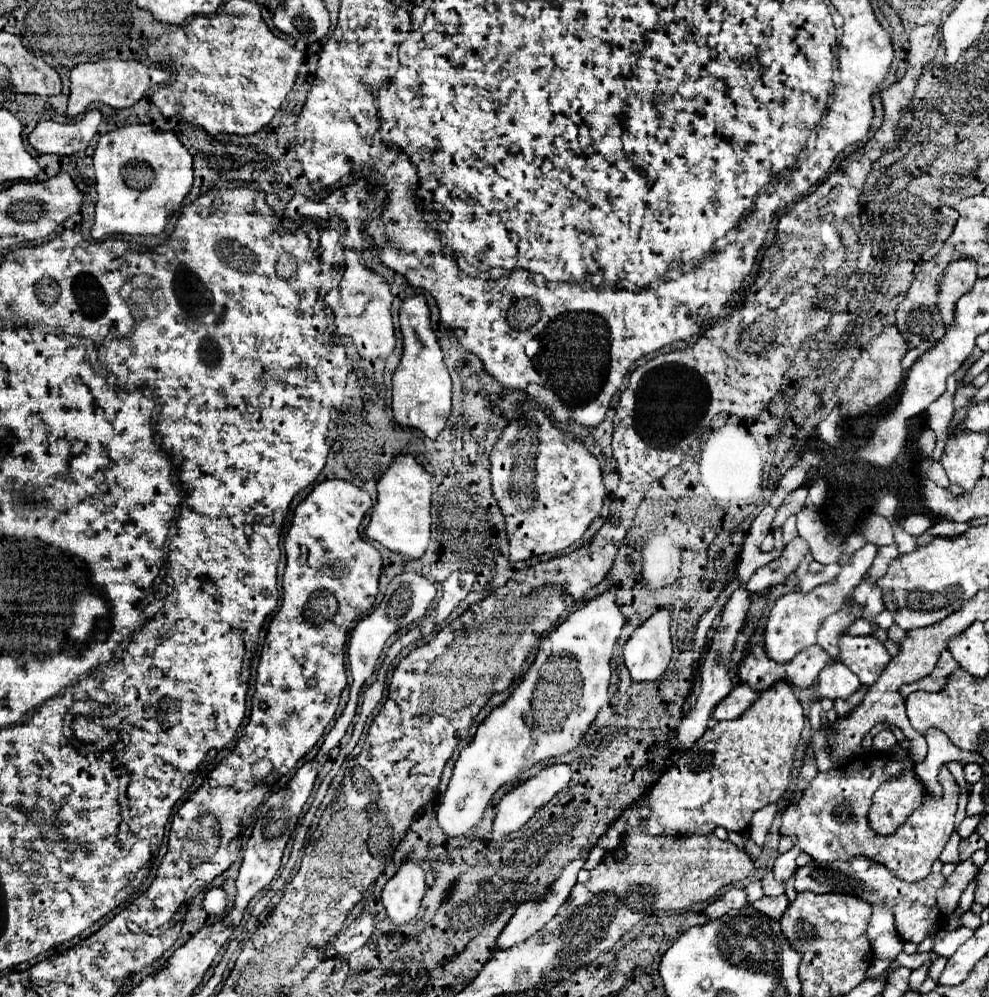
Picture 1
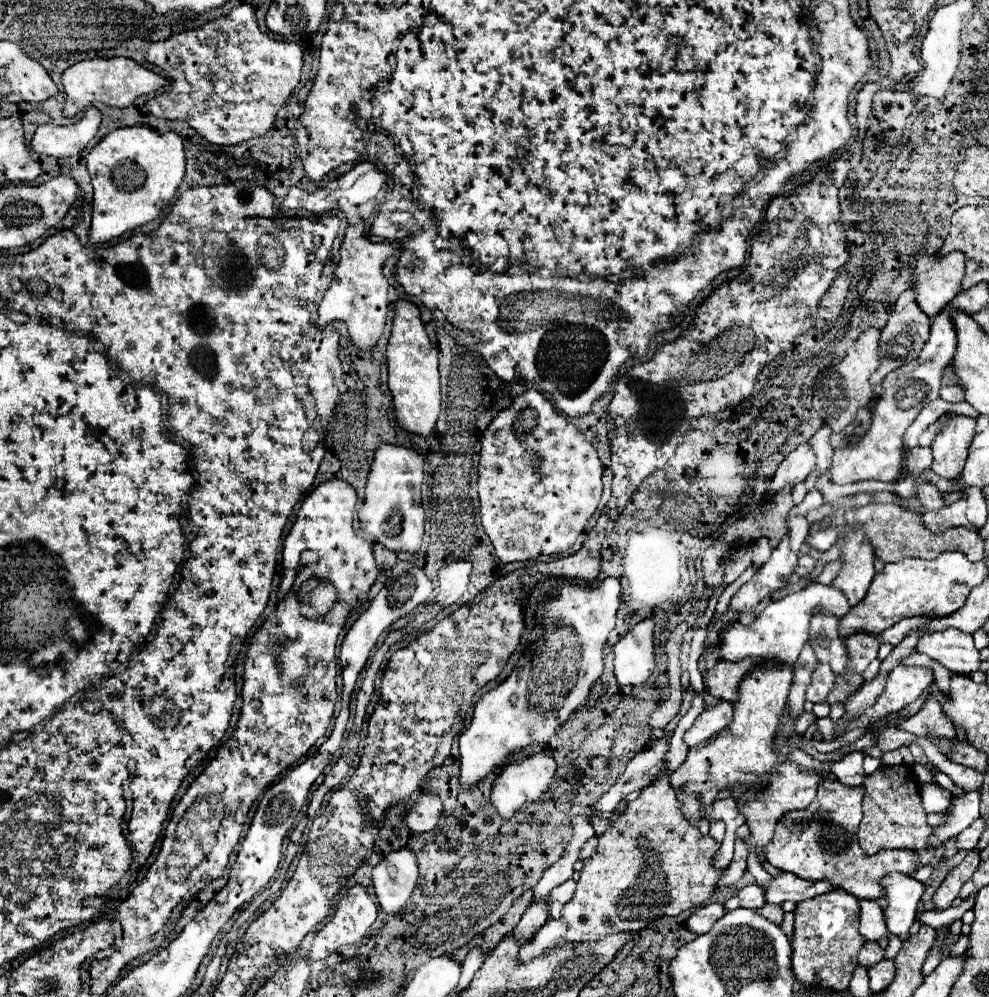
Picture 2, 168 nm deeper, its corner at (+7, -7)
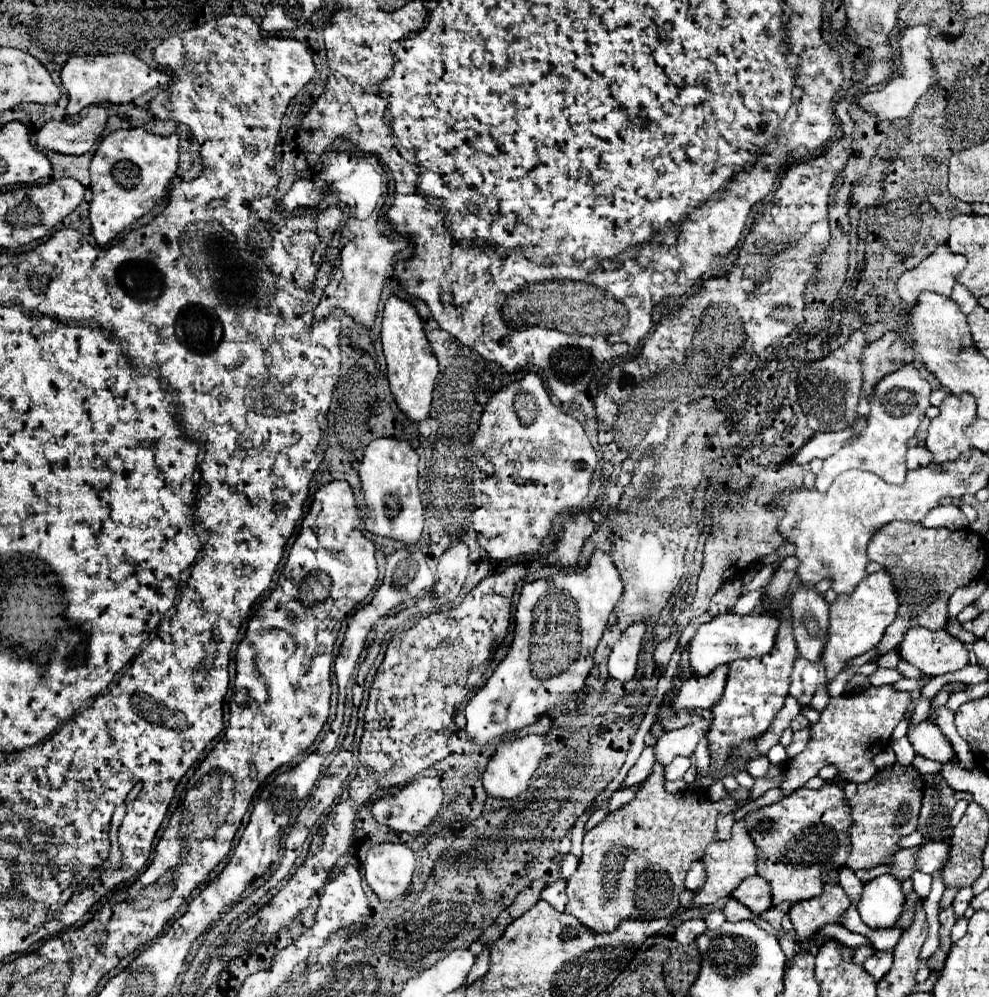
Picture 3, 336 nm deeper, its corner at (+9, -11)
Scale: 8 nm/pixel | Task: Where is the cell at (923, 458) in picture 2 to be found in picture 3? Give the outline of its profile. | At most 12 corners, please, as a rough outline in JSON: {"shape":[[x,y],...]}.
{"shape":[[956,505],[938,506],[920,521],[924,527],[968,527]]}

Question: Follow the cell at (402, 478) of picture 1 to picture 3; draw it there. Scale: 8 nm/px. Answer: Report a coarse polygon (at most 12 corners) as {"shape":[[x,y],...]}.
{"shape":[[374,439],[358,469],[366,531],[418,543],[418,453]]}

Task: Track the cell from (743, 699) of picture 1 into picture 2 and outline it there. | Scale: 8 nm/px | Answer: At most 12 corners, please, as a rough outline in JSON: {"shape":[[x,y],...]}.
{"shape":[[732,703],[706,709],[684,733],[688,747],[714,737],[732,721]]}

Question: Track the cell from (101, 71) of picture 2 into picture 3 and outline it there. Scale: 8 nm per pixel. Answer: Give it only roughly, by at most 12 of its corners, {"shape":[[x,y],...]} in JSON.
{"shape":[[132,53],[72,57],[66,113],[124,105],[170,75]]}

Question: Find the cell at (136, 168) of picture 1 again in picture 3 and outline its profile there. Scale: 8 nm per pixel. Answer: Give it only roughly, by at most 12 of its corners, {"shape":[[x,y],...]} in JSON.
{"shape":[[178,135],[104,137],[90,163],[100,247],[164,199]]}

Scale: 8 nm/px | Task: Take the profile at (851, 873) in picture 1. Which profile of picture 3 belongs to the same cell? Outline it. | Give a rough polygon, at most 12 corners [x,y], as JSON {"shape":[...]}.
{"shape":[[764,877],[744,879],[732,893],[760,915],[772,909],[772,889]]}

